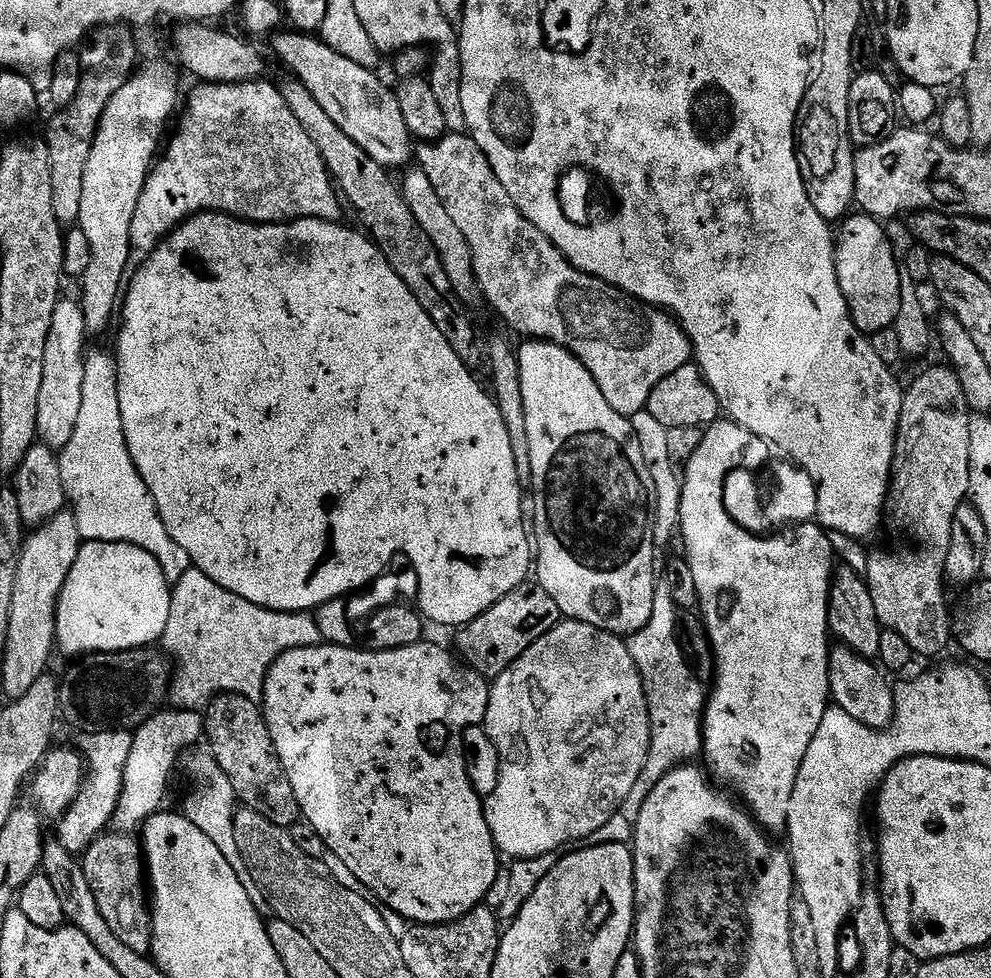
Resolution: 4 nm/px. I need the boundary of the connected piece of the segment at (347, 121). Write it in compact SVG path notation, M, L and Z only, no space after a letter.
M295 30L284 31L277 31L271 37L277 58L314 95L329 118L383 168L405 167L414 152L414 139L404 122L395 91L388 88L373 69L343 58L319 37Z

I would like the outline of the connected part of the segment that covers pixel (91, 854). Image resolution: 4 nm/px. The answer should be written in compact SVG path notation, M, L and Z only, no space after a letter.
M109 831L97 836L89 845L83 853L82 863L86 882L90 882L90 890L96 892L98 910L102 910L102 918L110 922L110 930L114 930L114 934L118 934L118 938L122 938L122 942L126 942L130 950L151 953L152 913L150 900L146 895L146 872L142 867L141 841L132 834Z

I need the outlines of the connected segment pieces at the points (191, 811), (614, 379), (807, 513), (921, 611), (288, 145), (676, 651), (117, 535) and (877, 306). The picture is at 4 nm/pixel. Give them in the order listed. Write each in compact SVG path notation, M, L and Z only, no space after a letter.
M196 750L191 754L185 755L182 760L182 768L184 766L185 770L188 771L194 779L200 781L200 789L188 800L186 815L188 819L196 823L198 830L202 830L212 839L214 846L218 846L218 850L225 855L226 862L229 862L235 874L241 879L242 886L245 887L255 908L259 910L261 915L267 915L270 910L267 896L258 888L257 883L252 879L250 870L247 869L246 862L242 859L241 851L238 850L238 842L234 838L234 818L236 817L238 807L234 786L230 786L230 778L226 778L226 774L218 766L218 762L213 758L211 751L198 751L199 750Z
M445 134L440 140L432 143L421 143L415 149L414 160L426 174L426 178L430 178L430 183L434 186L434 190L438 190L438 198L442 198L442 206L446 206L446 211L450 214L450 218L454 218L454 226L458 226L458 230L462 230L462 238L466 238L466 242L470 246L472 265L474 266L474 274L476 275L481 297L485 301L488 299L489 306L514 331L521 332L521 337L548 340L552 344L562 346L567 352L578 357L582 362L582 366L586 366L586 370L590 370L594 382L598 382L598 390L602 390L602 398L606 398L606 402L610 402L610 406L614 406L614 410L618 410L618 414L631 418L634 414L645 411L654 386L658 386L658 382L662 382L662 378L666 378L666 374L674 374L674 370L682 370L682 366L686 366L693 359L692 344L688 340L688 336L669 313L659 308L642 304L639 300L632 299L631 296L625 296L614 286L610 286L606 282L602 282L598 278L578 270L569 260L565 259L562 253L522 215L518 210L518 206L514 206L510 194L506 194L506 186L502 186L502 182L498 182L498 174L494 174L486 154L482 154L482 150L475 144L471 136L467 134Z
M783 462L774 472L775 484L770 496L762 503L760 486L756 482L755 473L749 469L732 471L723 486L723 505L736 524L756 535L780 530L782 526L795 526L809 523L816 517L817 494L813 480L805 471L790 462Z
M951 367L944 368L928 368L912 385L907 385L904 393L904 401L902 402L902 414L898 422L898 430L896 431L896 445L894 446L894 458L892 459L892 482L888 485L888 502L887 511L916 539L917 548L913 552L876 552L873 551L869 555L869 570L866 577L868 589L870 590L870 598L874 598L874 610L878 610L878 618L881 625L887 631L894 634L902 634L902 638L906 638L906 642L910 642L913 653L917 657L920 656L936 656L944 647L947 646L948 640L953 639L952 634L952 618L950 615L950 604L944 601L944 584L946 585L946 577L944 575L944 567L946 566L946 554L950 550L950 529L951 523L954 522L954 510L958 510L958 506L965 503L969 499L968 487L970 486L970 426L973 417L970 415L970 409L966 402L966 394L962 390L962 382L958 382L956 373Z
M261 78L258 80L251 80L250 82L238 82L237 84L205 84L200 82L195 85L197 88L194 89L193 92L188 96L188 109L185 110L184 117L182 117L180 120L180 129L173 134L172 141L170 141L168 144L168 149L166 149L166 144L162 155L155 161L154 167L152 171L148 173L148 177L144 183L142 194L138 198L138 207L136 207L134 210L134 219L130 221L130 254L128 255L129 269L135 270L141 268L141 266L148 261L148 256L151 254L151 252L153 252L154 249L156 249L157 246L161 244L161 242L164 241L170 233L172 233L176 228L179 228L189 216L195 216L201 212L227 212L230 216L237 216L240 220L250 220L253 224L282 224L285 222L291 222L293 220L330 220L336 222L341 219L340 204L342 208L342 200L338 195L338 189L333 181L332 175L328 173L328 167L326 167L322 162L322 155L319 154L317 147L314 146L314 143L309 135L302 130L302 125L298 122L298 119L294 118L293 111L290 110L290 106L286 106L286 98L282 98L279 87L277 87L275 83L273 85L267 84L266 81L267 79Z
M657 587L646 626L633 632L626 640L630 658L634 658L634 666L638 666L638 674L642 678L650 714L650 750L646 754L646 766L642 766L642 774L638 774L638 782L634 782L634 790L630 790L622 809L625 818L633 822L638 818L650 790L662 782L665 774L671 768L695 761L692 759L699 757L704 747L706 688L698 678L694 678L694 670L686 666L686 658L678 646L677 615L678 609L674 598L670 598L670 590Z
M89 351L84 369L82 411L78 413L70 442L58 452L64 494L70 511L78 518L81 541L138 546L146 550L146 554L154 554L158 566L162 566L162 574L166 574L168 583L175 586L178 578L193 568L192 559L174 538L170 538L170 530L166 530L166 522L162 522L158 506L154 506L154 498L146 482L142 482L134 458L130 458L118 402L115 355L111 351Z
M852 214L839 225L835 237L838 286L842 286L853 322L865 334L891 328L898 318L901 301L899 270L902 264L899 259L896 261L896 252L884 228L885 225L875 216Z

